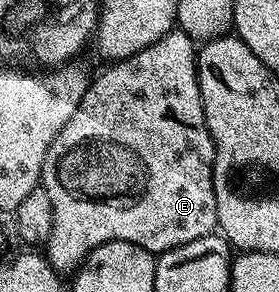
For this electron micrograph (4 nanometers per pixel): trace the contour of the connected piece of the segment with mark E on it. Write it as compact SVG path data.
M174 28L169 34L162 36L162 40L150 44L150 48L142 48L142 52L138 52L134 56L113 61L109 65L112 66L109 70L102 71L97 78L95 75L89 81L86 96L82 96L82 104L78 104L74 116L70 116L70 120L66 120L62 130L54 136L54 140L46 152L40 173L41 183L46 196L50 196L50 208L52 209L52 226L48 229L46 257L53 270L57 272L75 271L90 251L107 242L126 240L151 250L153 254L159 256L165 250L173 250L182 244L190 244L190 240L198 240L217 229L218 208L214 204L214 180L212 179L212 163L216 161L216 145L212 143L208 126L204 122L200 81L196 79L197 53L197 43L183 30Z

